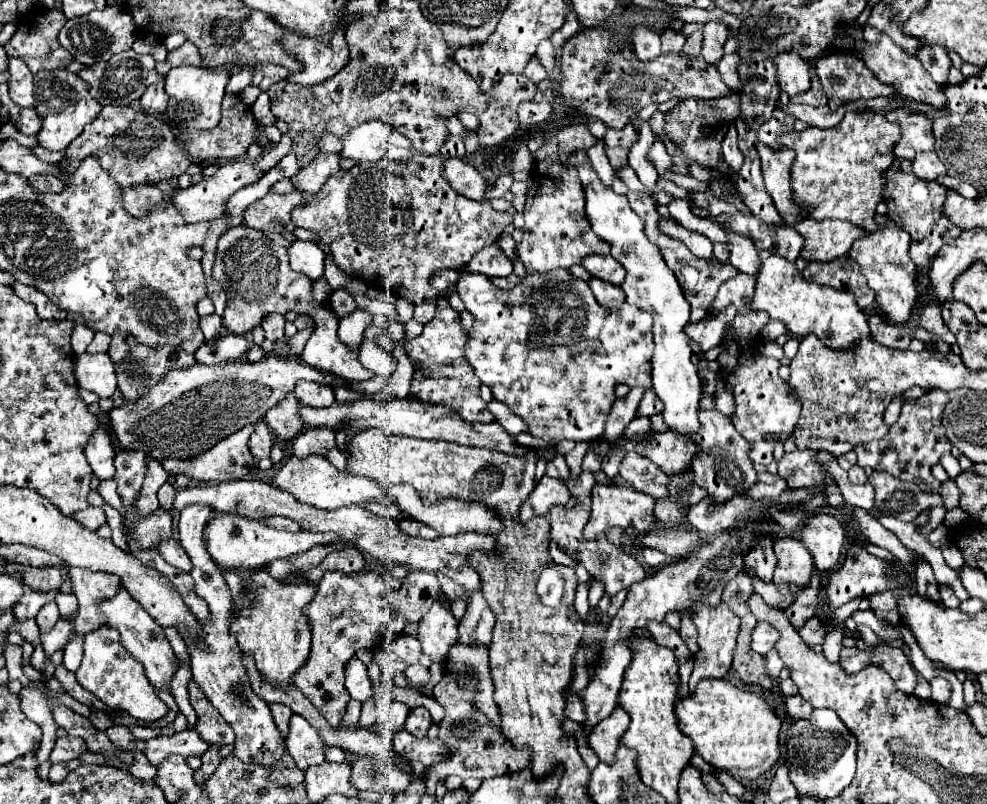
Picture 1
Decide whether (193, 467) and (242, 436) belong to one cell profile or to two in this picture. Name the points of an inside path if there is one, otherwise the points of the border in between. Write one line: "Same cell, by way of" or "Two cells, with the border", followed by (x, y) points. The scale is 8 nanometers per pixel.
Same cell, by way of (224, 449)

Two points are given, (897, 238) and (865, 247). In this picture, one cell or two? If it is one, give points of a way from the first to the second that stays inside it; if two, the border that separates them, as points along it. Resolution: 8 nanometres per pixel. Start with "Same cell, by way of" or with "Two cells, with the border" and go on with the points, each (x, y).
Same cell, by way of (885, 244)

